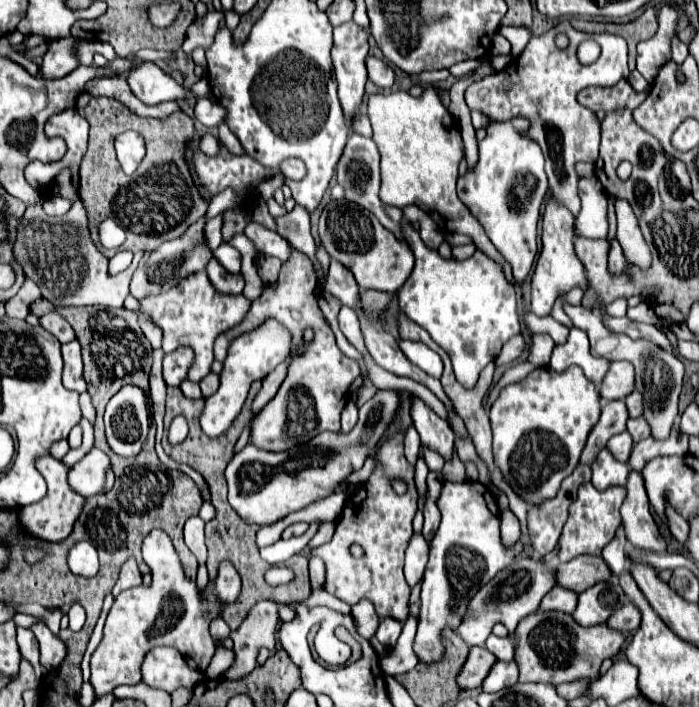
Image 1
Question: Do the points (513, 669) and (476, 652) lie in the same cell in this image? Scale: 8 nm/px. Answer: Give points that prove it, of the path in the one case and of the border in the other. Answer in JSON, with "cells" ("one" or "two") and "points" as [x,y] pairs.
{"cells":"two","points":[[480,690],[480,687],[483,685],[483,682],[485,681],[485,678],[487,678],[489,672],[493,669],[494,663],[497,663],[498,661]]}

